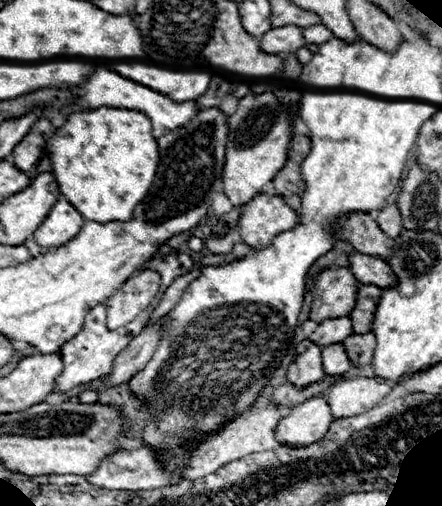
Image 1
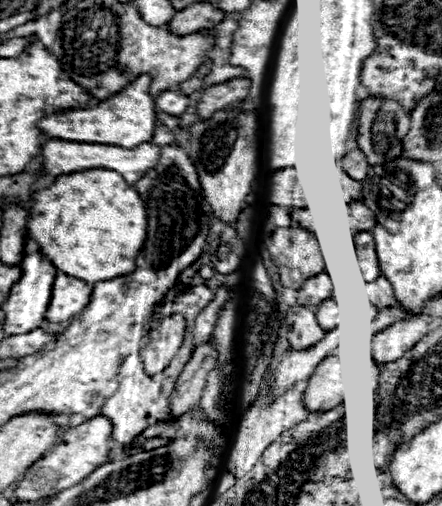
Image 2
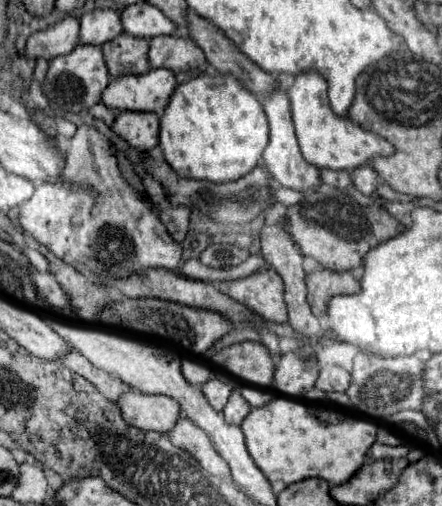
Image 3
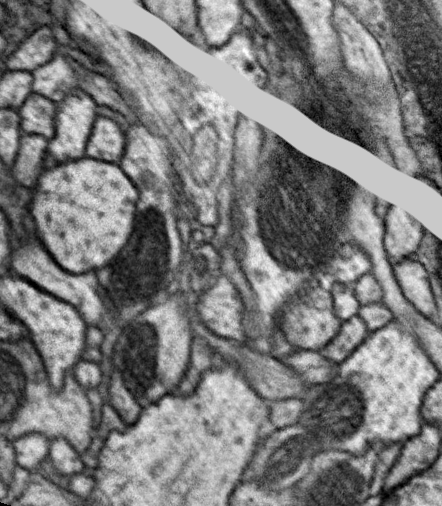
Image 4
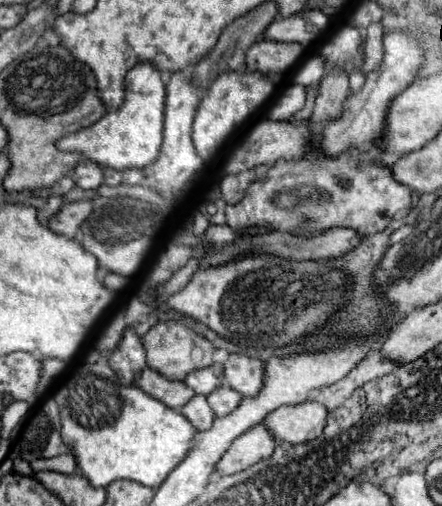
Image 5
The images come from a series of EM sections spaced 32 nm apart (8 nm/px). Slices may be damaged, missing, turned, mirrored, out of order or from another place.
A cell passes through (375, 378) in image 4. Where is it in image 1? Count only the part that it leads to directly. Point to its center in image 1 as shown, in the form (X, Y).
(416, 315)

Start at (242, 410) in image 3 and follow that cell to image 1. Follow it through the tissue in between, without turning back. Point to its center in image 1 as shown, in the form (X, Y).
(361, 349)

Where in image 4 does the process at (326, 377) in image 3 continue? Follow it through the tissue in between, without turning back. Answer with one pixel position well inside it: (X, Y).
(283, 414)

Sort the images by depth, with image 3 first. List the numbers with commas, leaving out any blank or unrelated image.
3, 5, 4, 2, 1

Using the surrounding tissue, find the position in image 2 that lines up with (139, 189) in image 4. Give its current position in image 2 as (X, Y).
(128, 274)

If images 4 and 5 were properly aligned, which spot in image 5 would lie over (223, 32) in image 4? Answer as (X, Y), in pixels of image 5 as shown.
(408, 178)

